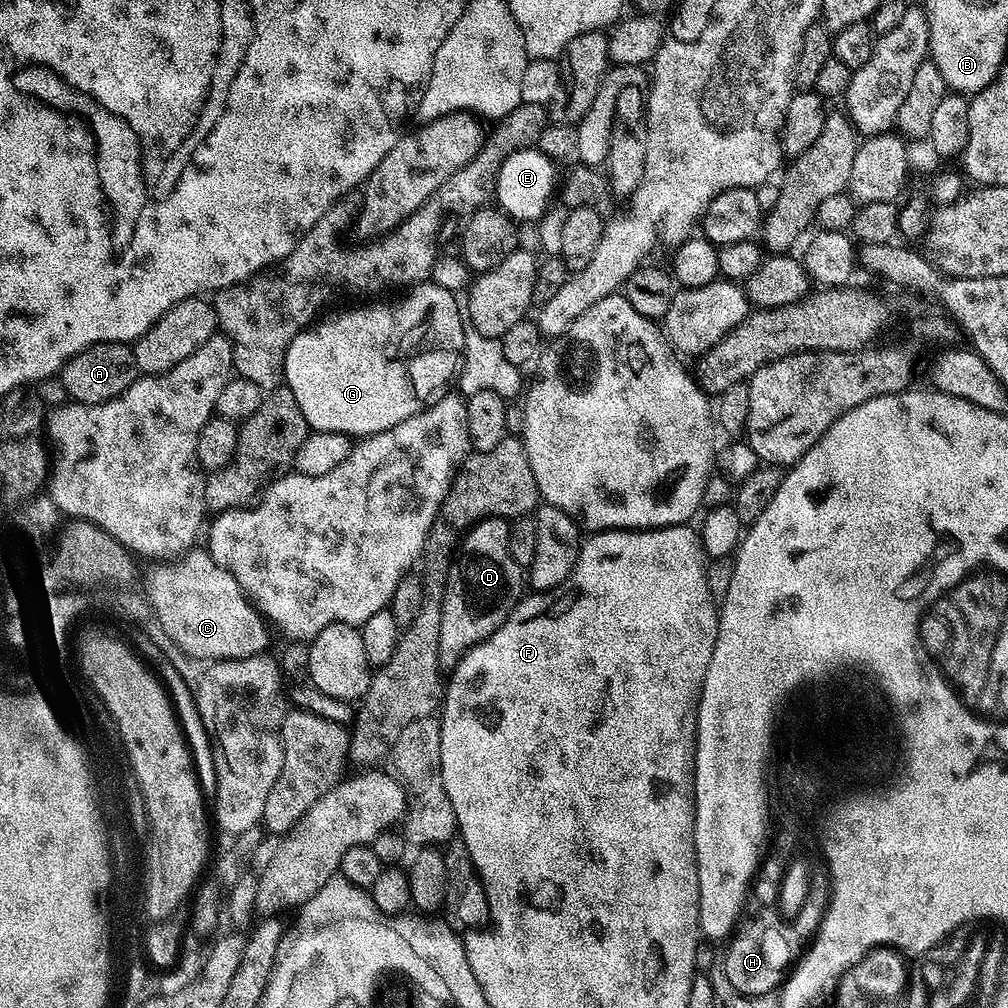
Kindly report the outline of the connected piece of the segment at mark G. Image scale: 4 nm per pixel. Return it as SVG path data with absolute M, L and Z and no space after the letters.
M431 282L415 285L403 293L401 300L392 300L389 304L372 304L376 302L364 302L361 308L352 308L349 312L340 312L329 320L321 319L311 326L304 328L290 342L286 350L286 362L284 363L283 383L294 394L294 402L298 402L298 410L306 418L309 429L314 432L341 432L349 438L363 438L373 436L382 430L390 430L390 426L398 426L398 422L406 422L414 414L426 410L434 402L438 402L446 394L448 383L453 383L458 369L462 363L464 354L464 329L466 327L465 317L462 315L462 304L458 301L457 293L450 290L442 290L442 286Z

